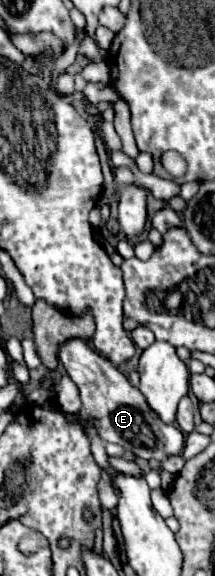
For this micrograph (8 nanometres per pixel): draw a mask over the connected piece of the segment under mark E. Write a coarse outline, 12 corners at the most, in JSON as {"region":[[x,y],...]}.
{"region":[[84,338],[58,358],[102,440],[144,460],[184,450],[144,394]]}

